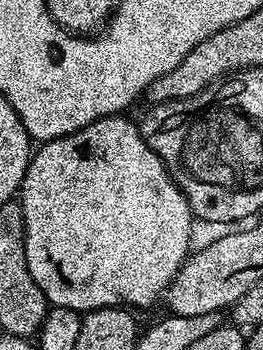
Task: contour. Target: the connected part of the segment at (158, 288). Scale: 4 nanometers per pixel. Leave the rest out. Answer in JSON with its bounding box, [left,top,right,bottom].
[17,116,193,312]

